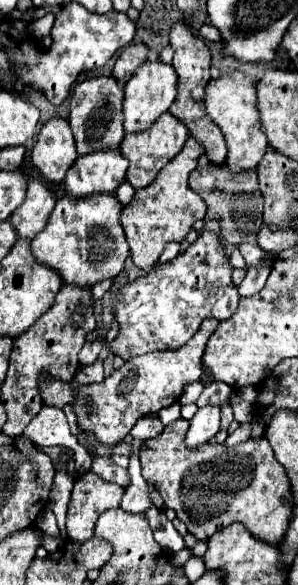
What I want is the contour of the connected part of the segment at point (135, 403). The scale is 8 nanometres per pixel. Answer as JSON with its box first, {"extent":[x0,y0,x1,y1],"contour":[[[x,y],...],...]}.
{"extent":[40,319,218,445],"contour":[[[206,319],[198,333],[188,341],[184,347],[174,351],[154,351],[140,357],[132,357],[126,361],[122,369],[116,369],[110,377],[102,383],[92,385],[70,385],[66,381],[56,381],[50,373],[40,375],[40,397],[44,405],[62,409],[64,405],[72,405],[78,427],[86,433],[94,433],[96,441],[102,445],[116,445],[120,443],[130,429],[136,425],[140,417],[156,415],[160,409],[172,405],[182,395],[184,387],[198,381],[202,375],[202,355],[208,343],[208,337],[216,331],[218,321]]]}

